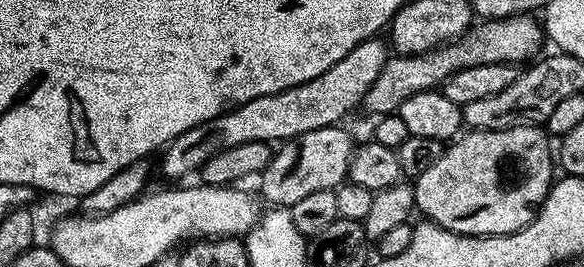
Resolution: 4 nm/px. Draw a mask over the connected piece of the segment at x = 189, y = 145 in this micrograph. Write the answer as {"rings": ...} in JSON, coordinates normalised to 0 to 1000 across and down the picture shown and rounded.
{"rings":[[[560,262],[512,322],[432,371],[397,419],[358,446],[301,509],[281,558],[276,644],[296,670],[291,678],[303,682],[308,659],[342,648],[344,625],[356,599],[368,592],[368,577],[382,577],[382,562],[396,562],[396,547],[433,528],[459,539],[469,536],[467,524],[490,532],[533,487],[575,468],[587,449],[587,434],[596,438],[603,419],[598,360],[570,360],[570,270]]]}

